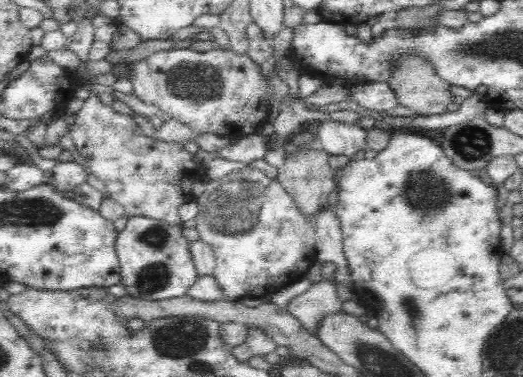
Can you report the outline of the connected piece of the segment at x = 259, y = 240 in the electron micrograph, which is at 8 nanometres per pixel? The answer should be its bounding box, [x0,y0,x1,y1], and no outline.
[196,165,316,303]

